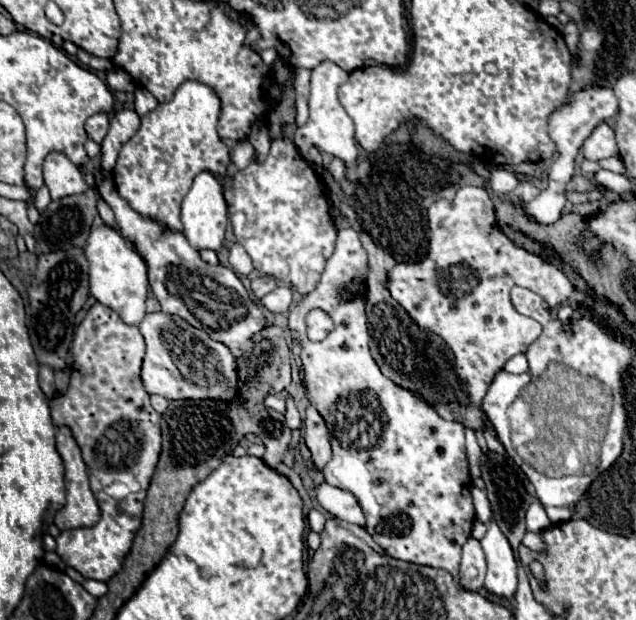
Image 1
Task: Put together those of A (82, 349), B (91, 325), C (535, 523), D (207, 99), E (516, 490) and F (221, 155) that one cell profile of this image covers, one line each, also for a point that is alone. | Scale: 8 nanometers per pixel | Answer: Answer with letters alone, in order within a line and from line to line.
A B
C
D F
E

